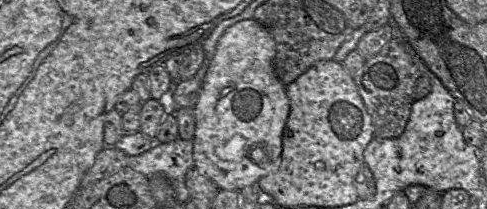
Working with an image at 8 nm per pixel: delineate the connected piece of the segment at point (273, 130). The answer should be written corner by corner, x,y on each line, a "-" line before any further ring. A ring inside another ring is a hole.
253,18
230,26
218,40
195,106
193,159
197,170
220,190
239,191
268,174
249,157
254,145
264,147
266,163
269,158
275,161
281,157
290,101
286,86
275,73
274,58
273,36

